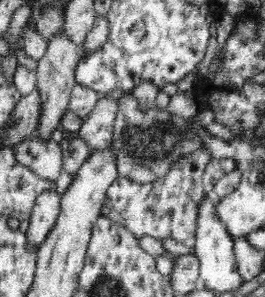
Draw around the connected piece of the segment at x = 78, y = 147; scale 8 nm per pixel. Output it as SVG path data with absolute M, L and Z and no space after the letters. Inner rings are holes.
M78 136L69 138L69 144L70 146L64 150L63 170L56 182L57 194L60 196L71 188L78 172L92 154L92 151L88 149L88 145L80 140Z

